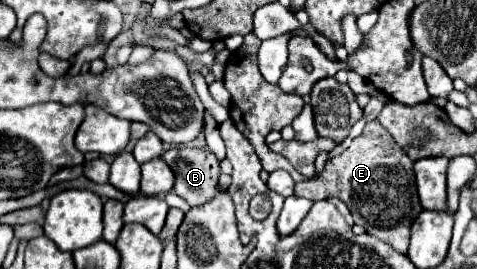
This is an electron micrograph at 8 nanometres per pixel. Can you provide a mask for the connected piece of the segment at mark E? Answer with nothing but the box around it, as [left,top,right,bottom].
[295,121,423,253]

